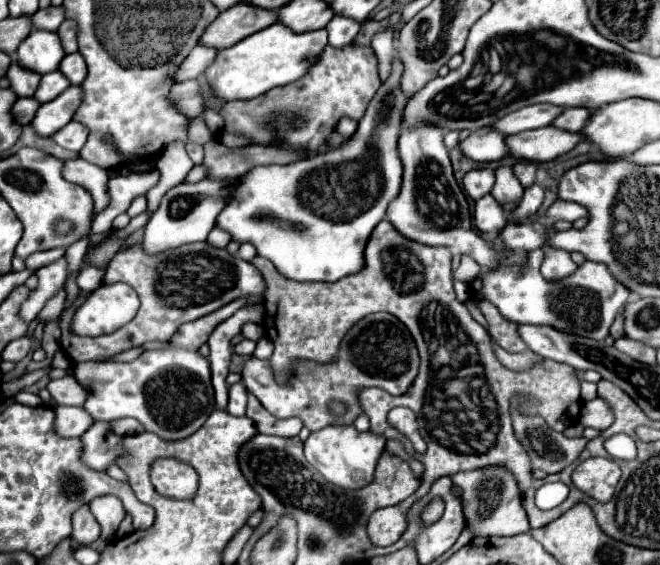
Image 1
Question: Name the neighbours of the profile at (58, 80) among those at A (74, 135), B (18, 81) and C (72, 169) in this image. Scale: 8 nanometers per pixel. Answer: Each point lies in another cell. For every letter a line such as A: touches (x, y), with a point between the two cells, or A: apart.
A: apart
B: touches (37, 85)
C: apart

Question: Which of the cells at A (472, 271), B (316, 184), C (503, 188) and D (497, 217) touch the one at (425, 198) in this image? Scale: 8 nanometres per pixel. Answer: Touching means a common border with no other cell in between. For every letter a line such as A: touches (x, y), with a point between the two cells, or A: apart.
A: touches (474, 259)
B: touches (401, 173)
C: apart
D: touches (472, 220)

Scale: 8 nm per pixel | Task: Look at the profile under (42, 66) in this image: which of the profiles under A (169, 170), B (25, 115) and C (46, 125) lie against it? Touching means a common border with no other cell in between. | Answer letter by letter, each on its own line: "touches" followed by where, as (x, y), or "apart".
A: apart
B: apart
C: apart

